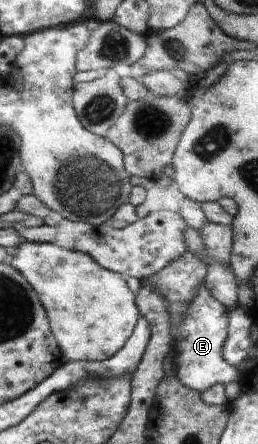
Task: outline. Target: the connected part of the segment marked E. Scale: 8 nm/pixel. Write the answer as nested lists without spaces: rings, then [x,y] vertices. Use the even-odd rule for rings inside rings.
[[[205,288],[196,296],[181,326],[182,338],[176,343],[176,375],[187,387],[204,393],[214,385],[228,385],[239,378],[237,367],[224,357],[225,341],[229,338],[229,311]]]

